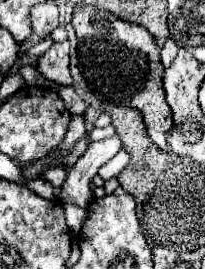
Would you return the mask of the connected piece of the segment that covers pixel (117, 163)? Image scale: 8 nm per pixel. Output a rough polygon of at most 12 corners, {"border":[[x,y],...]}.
{"border":[[120,149],[98,173],[112,179],[126,167],[130,155]]}

